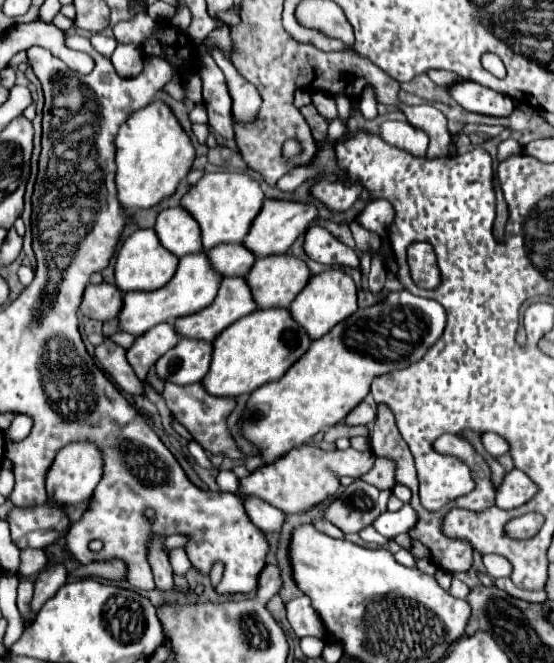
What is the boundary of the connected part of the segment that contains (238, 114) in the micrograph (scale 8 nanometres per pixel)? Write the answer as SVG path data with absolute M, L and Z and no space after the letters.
M213 50L211 56L217 62L217 66L223 70L227 80L227 88L233 100L233 122L251 124L259 114L259 106L261 106L261 96L257 88L251 82L247 82L219 50Z

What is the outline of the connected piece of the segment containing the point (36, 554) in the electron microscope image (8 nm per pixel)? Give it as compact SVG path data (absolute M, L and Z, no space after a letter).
M23 550L23 554L21 554L21 566L19 566L19 572L23 576L37 574L45 566L47 566L47 554L45 554L45 550Z

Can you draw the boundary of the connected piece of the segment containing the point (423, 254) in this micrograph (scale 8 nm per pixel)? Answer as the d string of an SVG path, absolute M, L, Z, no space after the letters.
M415 242L407 249L408 264L413 281L419 288L433 290L439 286L439 266L435 262L435 250L429 242Z

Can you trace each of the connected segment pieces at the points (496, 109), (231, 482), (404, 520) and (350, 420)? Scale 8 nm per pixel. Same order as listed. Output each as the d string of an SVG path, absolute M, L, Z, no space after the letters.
M459 80L445 88L449 96L469 112L489 114L489 116L509 116L515 110L515 102L501 92L485 88L473 80Z
M221 470L219 476L217 476L217 484L225 492L235 492L237 486L239 486L239 480L237 480L237 476L231 470Z
M405 504L401 510L397 512L383 512L375 522L375 530L385 536L385 538L395 538L397 534L403 534L403 532L409 532L409 528L413 528L415 524L415 510Z
M363 400L361 404L357 404L347 416L345 416L345 424L347 426L357 426L357 424L369 424L375 420L375 410Z

